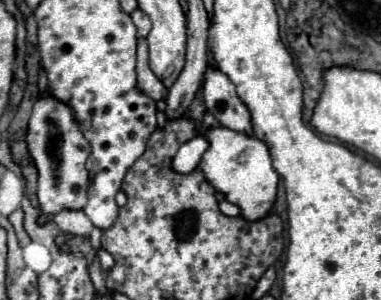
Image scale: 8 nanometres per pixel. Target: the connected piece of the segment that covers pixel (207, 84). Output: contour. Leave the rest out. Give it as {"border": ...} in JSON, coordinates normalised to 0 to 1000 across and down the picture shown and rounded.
{"border":[[[543,220],[533,260],[533,327],[543,367],[580,407],[580,420],[596,420],[638,447],[664,440],[654,373],[627,333],[612,273],[601,267],[596,247],[559,220]]]}

